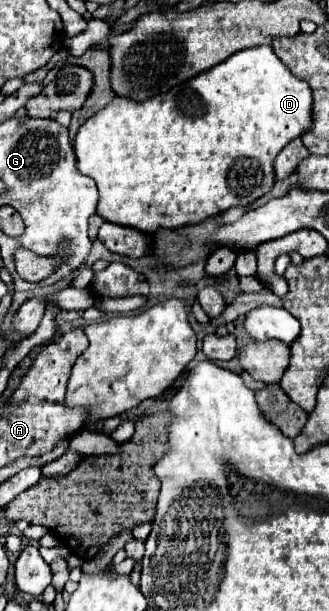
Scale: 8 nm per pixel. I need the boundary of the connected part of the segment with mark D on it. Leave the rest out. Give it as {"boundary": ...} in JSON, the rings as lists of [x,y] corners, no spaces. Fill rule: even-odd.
{"boundary":[[[254,46],[254,48],[236,52],[234,56],[220,62],[218,66],[172,88],[168,94],[154,96],[146,102],[134,102],[128,98],[114,96],[114,100],[106,108],[98,110],[94,116],[90,116],[80,126],[76,140],[74,140],[74,150],[76,150],[76,158],[78,158],[78,170],[82,174],[90,176],[98,186],[100,200],[98,200],[96,212],[106,222],[136,228],[146,234],[154,234],[160,228],[182,228],[184,224],[200,224],[202,220],[208,220],[210,216],[218,216],[220,212],[226,212],[228,208],[248,206],[254,200],[258,200],[260,196],[264,196],[266,192],[270,192],[274,186],[274,180],[276,180],[274,158],[290,140],[300,138],[310,128],[312,128],[312,90],[310,90],[310,86],[304,80],[296,78],[292,72],[288,72],[288,68],[278,60],[278,56],[274,54],[274,50],[270,46]]]}

